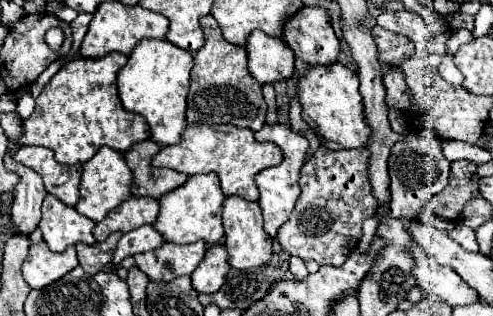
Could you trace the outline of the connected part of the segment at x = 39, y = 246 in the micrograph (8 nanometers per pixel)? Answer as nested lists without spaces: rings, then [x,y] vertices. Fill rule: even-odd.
[[[31,243],[29,255],[23,263],[23,277],[31,289],[43,289],[51,281],[61,279],[65,273],[79,265],[75,247],[67,247],[63,253],[53,253],[47,243]]]

